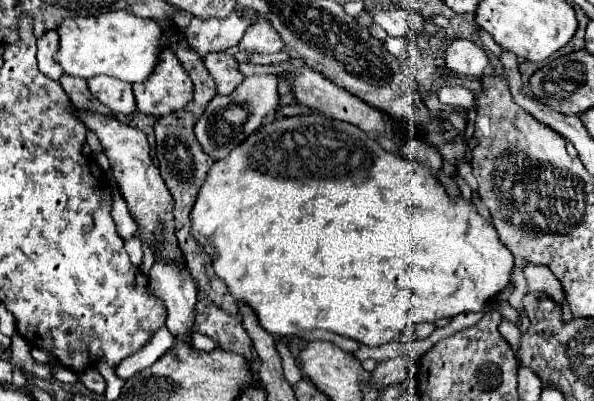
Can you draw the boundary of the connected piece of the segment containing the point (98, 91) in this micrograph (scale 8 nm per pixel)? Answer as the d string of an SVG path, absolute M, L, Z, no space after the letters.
M92 76L88 78L88 88L96 100L112 110L112 114L132 114L136 110L136 100L132 86L112 76Z

